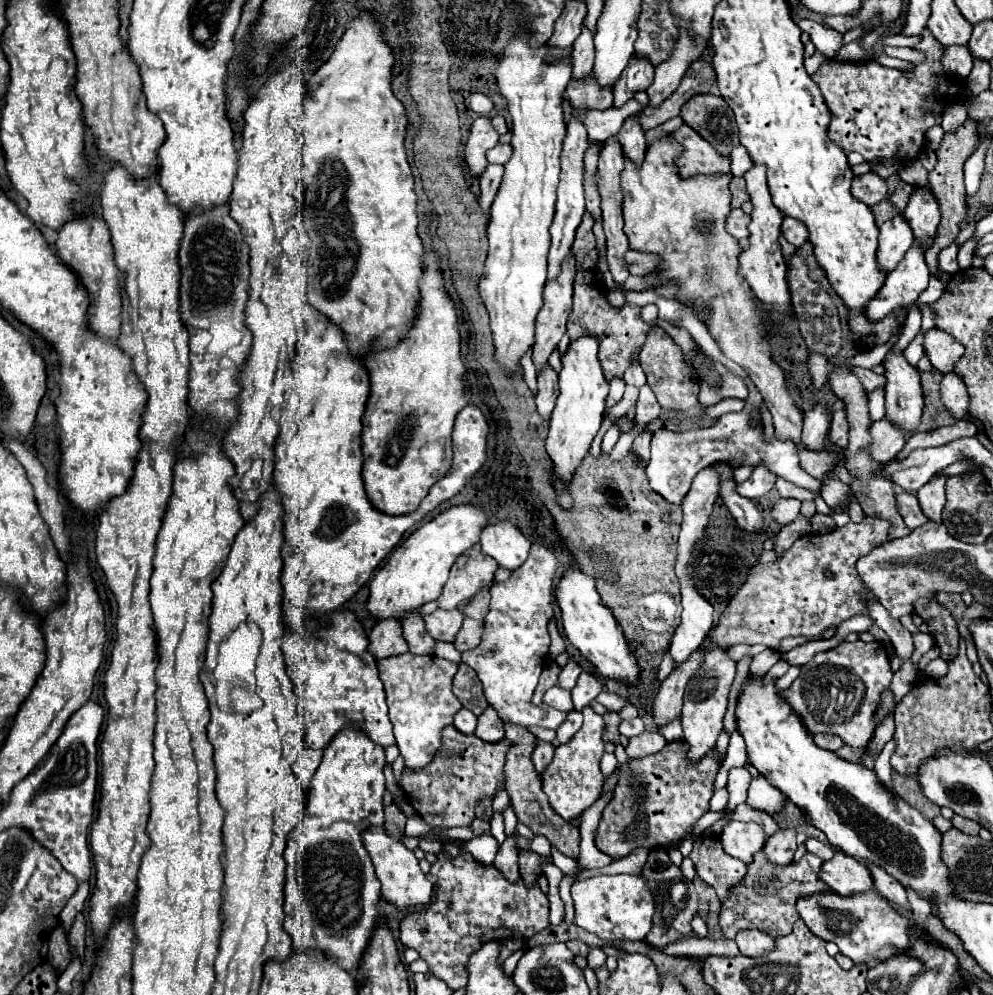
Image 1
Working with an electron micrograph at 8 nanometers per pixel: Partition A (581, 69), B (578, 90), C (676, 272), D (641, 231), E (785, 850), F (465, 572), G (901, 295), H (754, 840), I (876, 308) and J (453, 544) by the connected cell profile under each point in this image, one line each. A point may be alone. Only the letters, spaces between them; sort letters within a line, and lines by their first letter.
A
B
C D
E
F
G I
H
J

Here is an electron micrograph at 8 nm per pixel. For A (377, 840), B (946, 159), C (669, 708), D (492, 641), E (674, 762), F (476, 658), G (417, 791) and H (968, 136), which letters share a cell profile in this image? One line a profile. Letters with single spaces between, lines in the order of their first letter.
A
B H
C
D F
E
G

